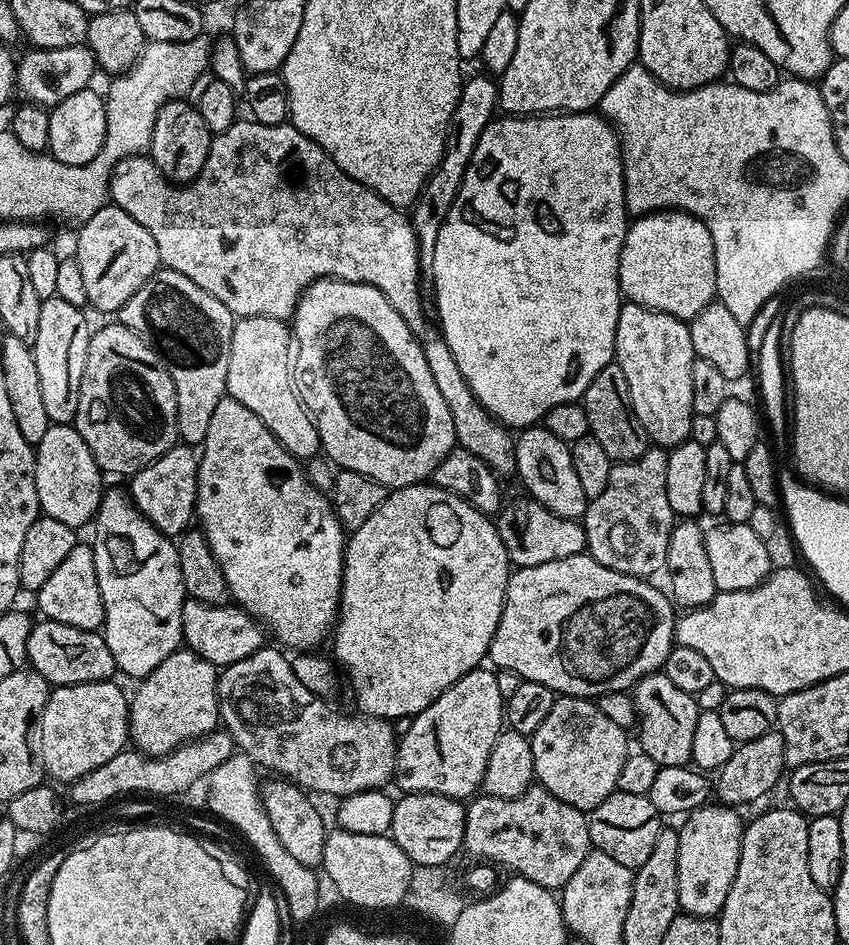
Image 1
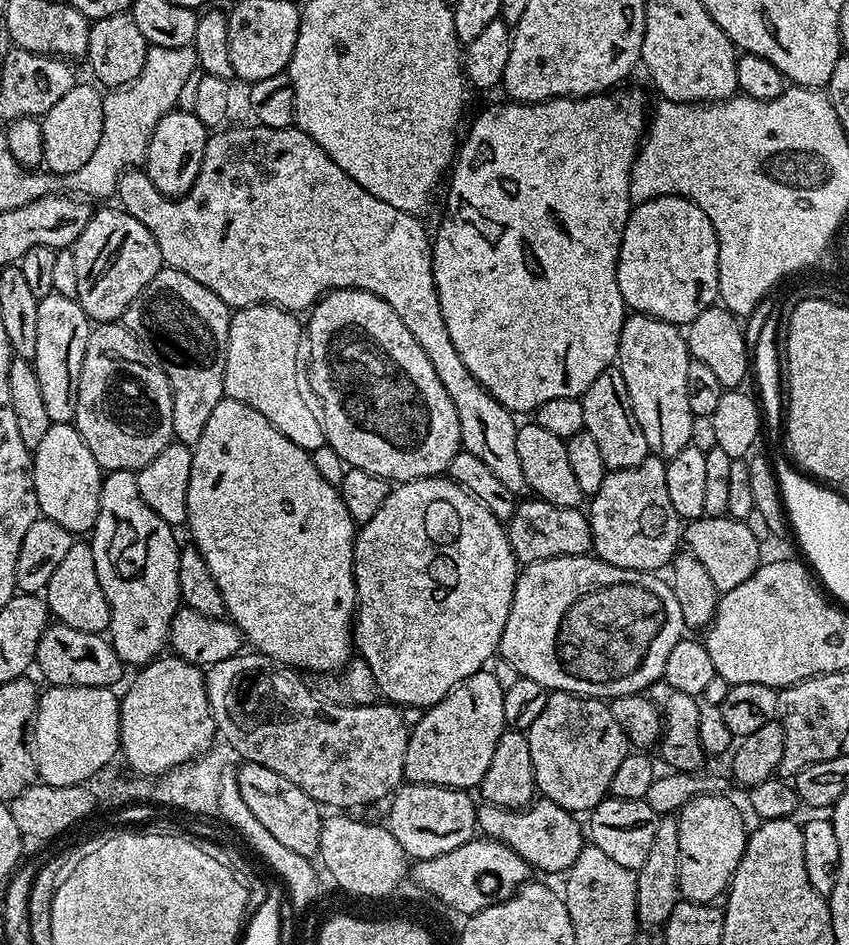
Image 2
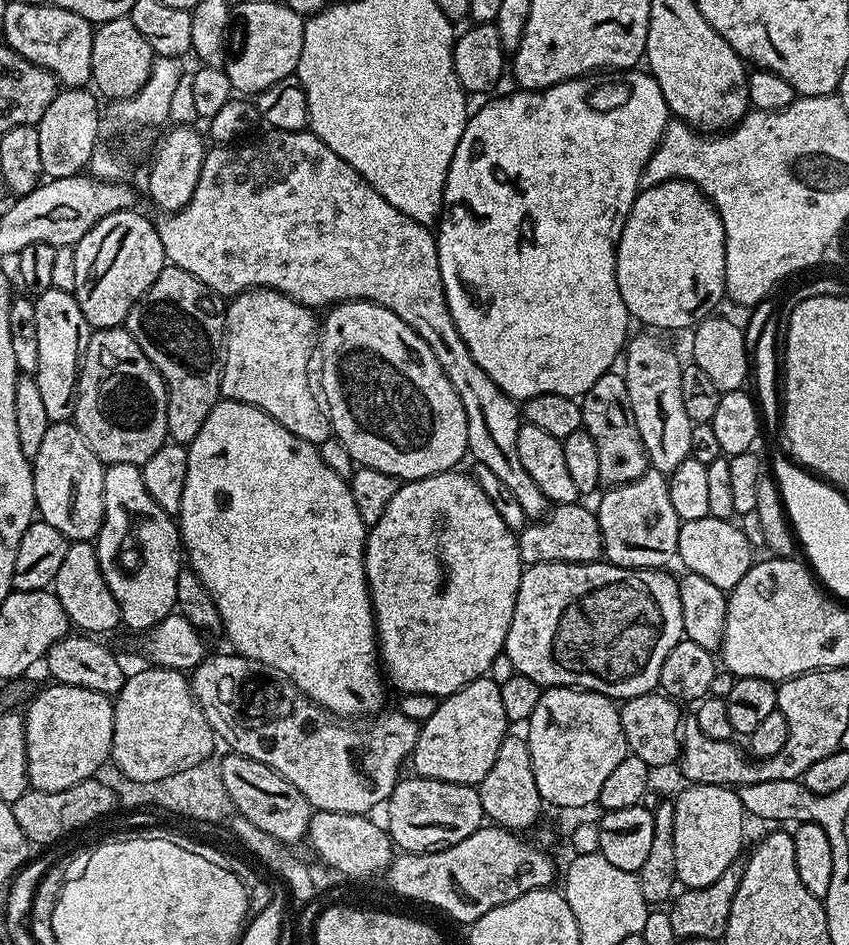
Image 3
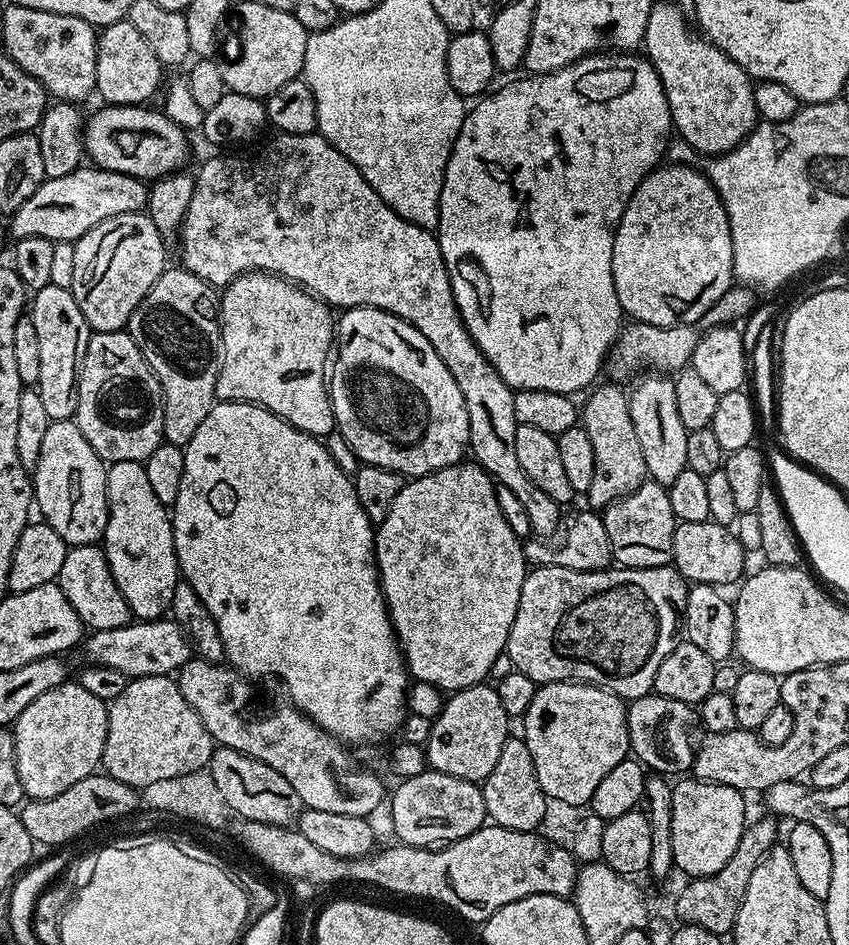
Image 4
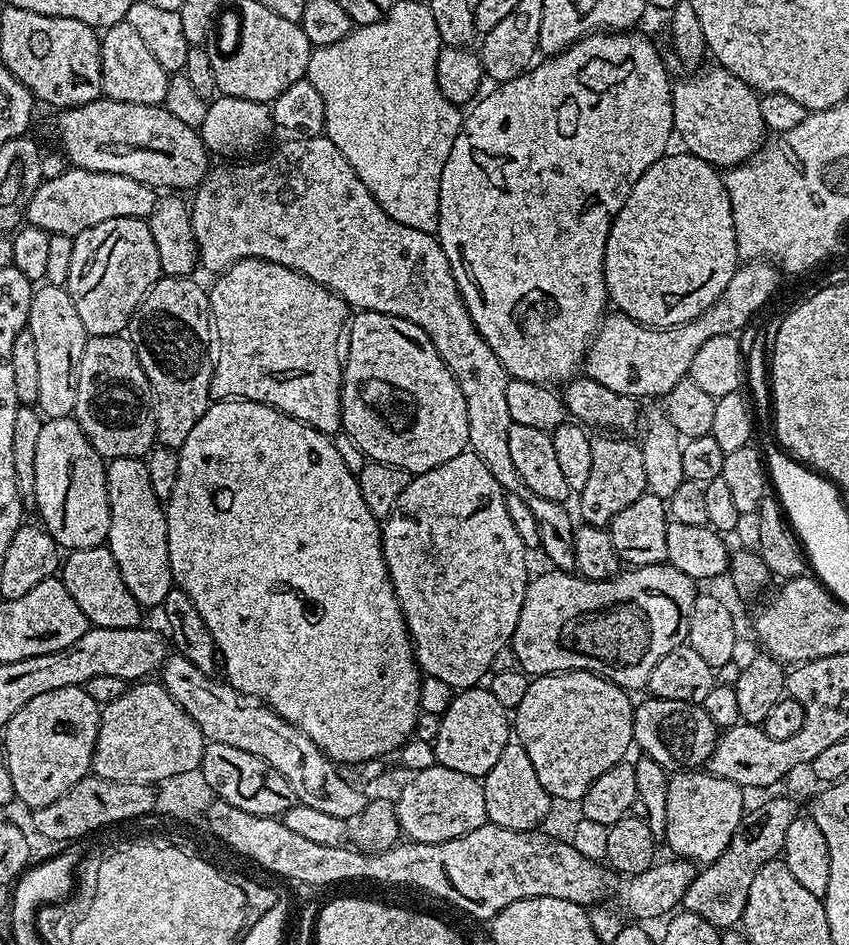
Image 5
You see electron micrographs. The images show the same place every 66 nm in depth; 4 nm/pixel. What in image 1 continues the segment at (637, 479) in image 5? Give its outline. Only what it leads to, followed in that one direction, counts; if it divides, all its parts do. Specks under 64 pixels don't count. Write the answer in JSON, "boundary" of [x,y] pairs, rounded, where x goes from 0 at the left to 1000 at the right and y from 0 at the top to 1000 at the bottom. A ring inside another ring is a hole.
{"boundary":[[[723,383],[704,392],[700,404],[695,404],[687,417],[686,426],[690,434],[695,460],[709,468],[709,476],[714,476],[714,480],[723,489],[751,485],[766,472],[763,460],[756,455],[756,447],[751,447],[744,433],[737,400]]]}

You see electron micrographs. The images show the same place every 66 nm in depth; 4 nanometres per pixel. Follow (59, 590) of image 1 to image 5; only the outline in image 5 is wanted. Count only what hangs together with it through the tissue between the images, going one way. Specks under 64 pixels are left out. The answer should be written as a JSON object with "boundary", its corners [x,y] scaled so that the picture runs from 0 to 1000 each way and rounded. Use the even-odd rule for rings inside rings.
{"boundary":[[[125,578],[92,580],[81,583],[73,593],[73,613],[82,633],[92,637],[97,650],[101,650],[105,661],[111,665],[163,665],[166,663],[167,644],[165,639],[144,616],[139,595]]]}

